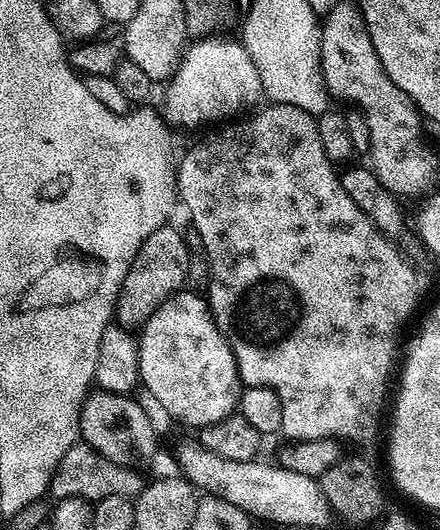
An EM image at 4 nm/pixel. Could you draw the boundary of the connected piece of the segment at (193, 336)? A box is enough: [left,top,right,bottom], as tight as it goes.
[139,290,242,430]

